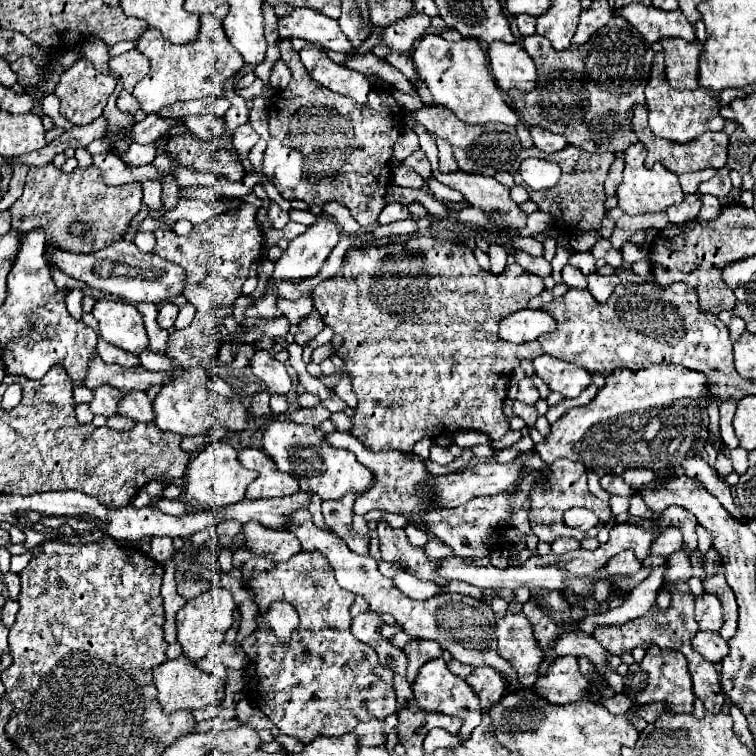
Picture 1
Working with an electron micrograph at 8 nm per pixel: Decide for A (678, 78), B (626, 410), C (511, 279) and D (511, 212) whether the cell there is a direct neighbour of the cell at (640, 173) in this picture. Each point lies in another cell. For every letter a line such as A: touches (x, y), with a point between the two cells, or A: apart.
A: apart
B: apart
C: apart
D: apart

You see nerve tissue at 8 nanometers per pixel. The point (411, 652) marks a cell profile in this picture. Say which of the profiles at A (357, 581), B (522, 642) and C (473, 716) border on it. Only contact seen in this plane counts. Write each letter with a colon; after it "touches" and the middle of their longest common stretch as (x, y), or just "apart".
A: touches (430, 639)
B: apart
C: touches (422, 665)

